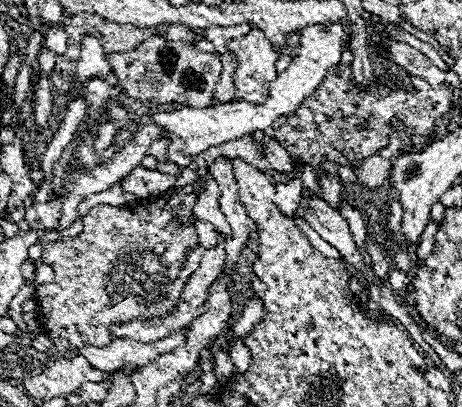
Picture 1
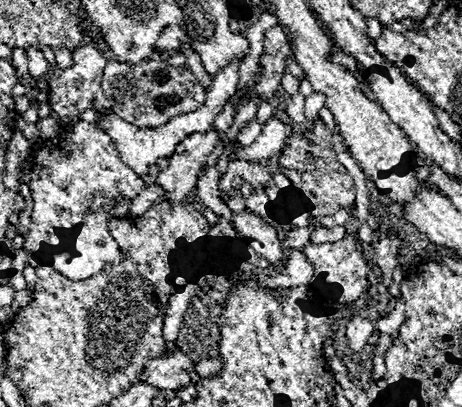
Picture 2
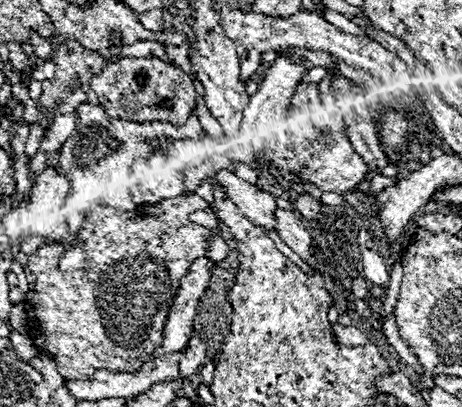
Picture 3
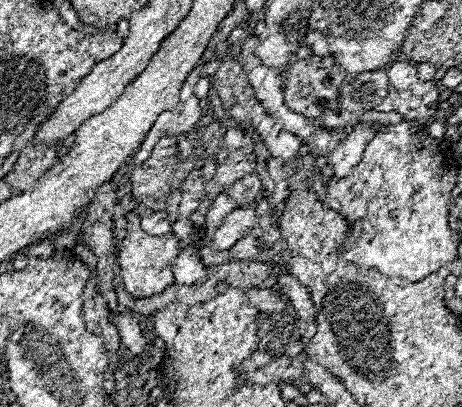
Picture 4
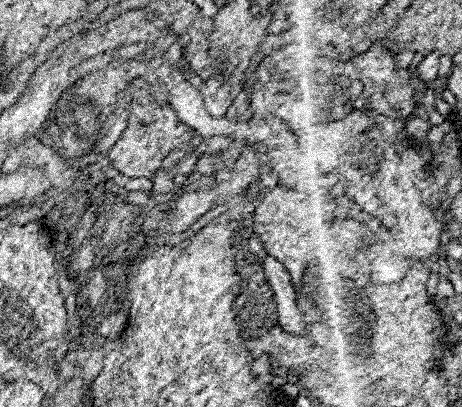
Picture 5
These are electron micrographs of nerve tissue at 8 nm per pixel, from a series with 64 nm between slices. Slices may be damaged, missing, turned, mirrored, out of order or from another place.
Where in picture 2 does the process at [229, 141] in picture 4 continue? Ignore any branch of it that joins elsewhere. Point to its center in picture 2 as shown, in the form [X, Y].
[246, 136]

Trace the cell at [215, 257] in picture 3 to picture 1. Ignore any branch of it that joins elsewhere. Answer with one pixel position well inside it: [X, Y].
[207, 233]

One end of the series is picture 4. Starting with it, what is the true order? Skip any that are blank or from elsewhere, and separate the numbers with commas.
4, 2, 5, 3, 1

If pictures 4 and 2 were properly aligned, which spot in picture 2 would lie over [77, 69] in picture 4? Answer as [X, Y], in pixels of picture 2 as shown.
[419, 76]

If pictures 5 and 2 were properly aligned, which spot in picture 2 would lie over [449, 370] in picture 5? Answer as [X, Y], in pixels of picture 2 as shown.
[10, 370]

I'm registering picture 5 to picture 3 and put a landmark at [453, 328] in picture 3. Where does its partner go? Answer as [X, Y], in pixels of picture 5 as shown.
[10, 321]

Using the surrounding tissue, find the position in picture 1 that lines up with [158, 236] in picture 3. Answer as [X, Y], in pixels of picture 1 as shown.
[160, 227]

